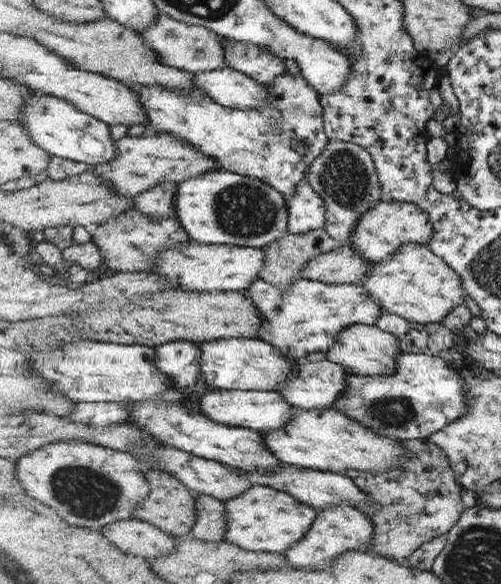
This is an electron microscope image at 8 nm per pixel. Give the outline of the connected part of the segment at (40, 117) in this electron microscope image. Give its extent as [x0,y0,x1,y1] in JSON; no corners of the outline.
[21,95,120,166]

